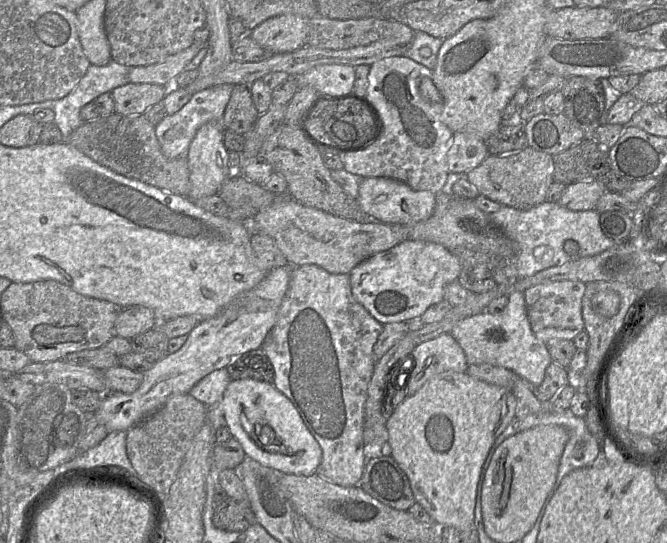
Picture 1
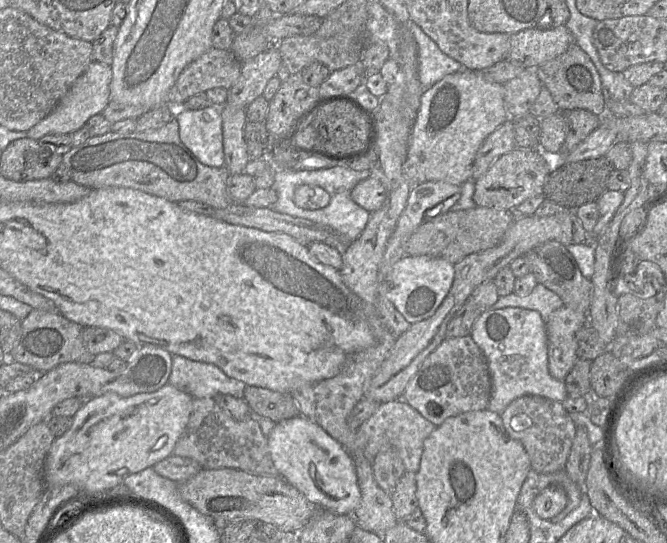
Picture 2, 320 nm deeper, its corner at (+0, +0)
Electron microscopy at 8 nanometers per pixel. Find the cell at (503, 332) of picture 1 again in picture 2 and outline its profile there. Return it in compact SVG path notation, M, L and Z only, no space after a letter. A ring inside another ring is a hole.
M520 307L485 310L473 324L470 336L481 349L491 376L492 391L487 410L500 415L513 400L527 395L558 402L563 402L568 396L564 381L555 379L549 372L546 324L539 312Z

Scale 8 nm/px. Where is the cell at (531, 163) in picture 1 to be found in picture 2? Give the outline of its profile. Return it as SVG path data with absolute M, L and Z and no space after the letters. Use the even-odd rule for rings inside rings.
M541 149L514 150L500 156L489 169L475 180L473 201L479 207L488 207L514 211L525 200L543 193L543 188L550 172L549 156Z

